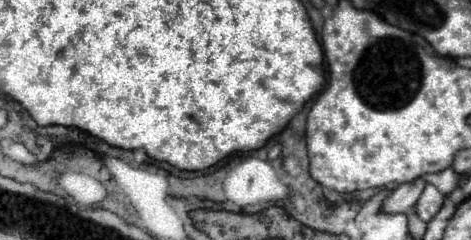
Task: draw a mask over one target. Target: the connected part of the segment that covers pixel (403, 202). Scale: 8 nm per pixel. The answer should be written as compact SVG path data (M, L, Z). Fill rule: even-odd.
M417 178L413 182L407 182L407 184L401 184L399 188L395 188L383 204L385 212L409 212L409 210L413 210L425 184L427 182L423 178Z

